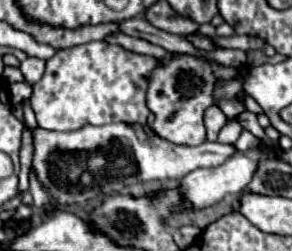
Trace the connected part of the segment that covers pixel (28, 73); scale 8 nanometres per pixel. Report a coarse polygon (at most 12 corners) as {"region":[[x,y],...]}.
{"region":[[28,57],[20,63],[24,81],[34,85],[44,73],[44,61]]}

